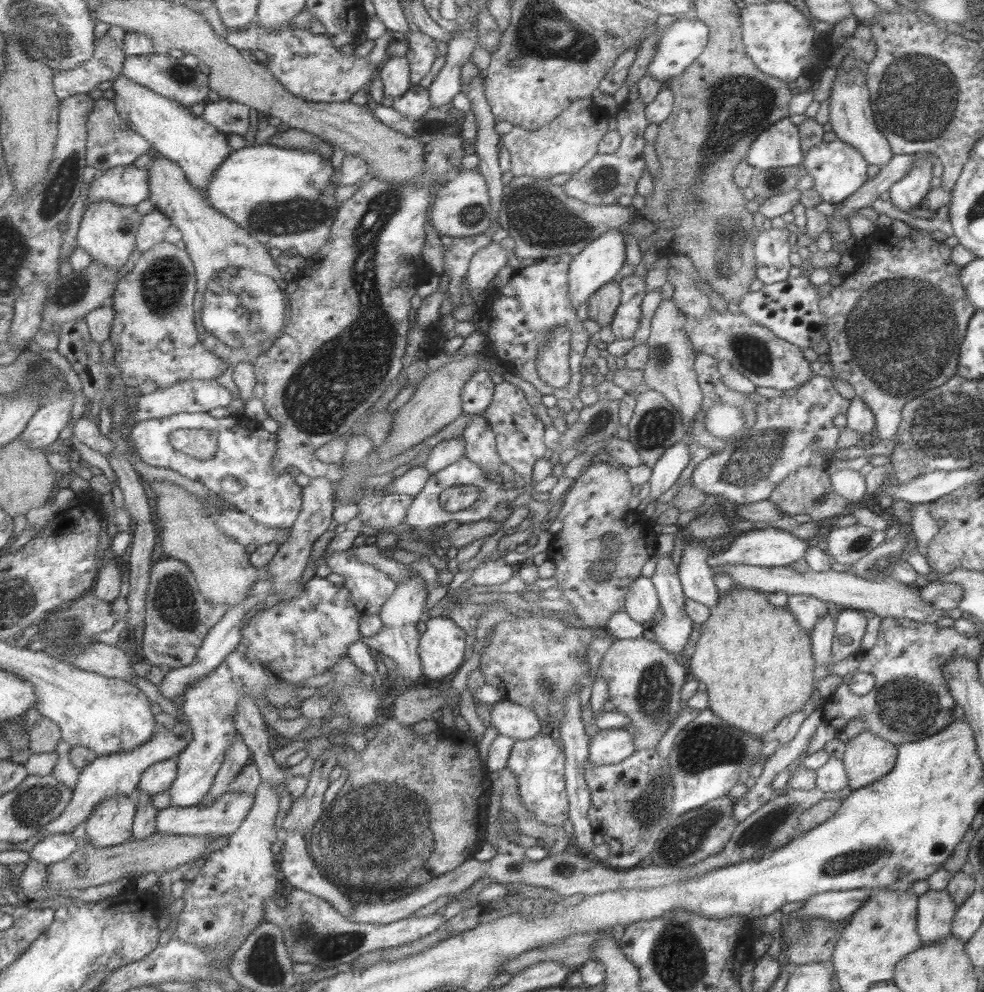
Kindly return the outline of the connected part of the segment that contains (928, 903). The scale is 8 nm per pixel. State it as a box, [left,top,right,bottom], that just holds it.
[917,890,956,944]

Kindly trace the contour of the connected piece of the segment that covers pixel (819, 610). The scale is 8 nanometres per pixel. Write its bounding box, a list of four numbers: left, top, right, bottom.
[786,594,828,632]

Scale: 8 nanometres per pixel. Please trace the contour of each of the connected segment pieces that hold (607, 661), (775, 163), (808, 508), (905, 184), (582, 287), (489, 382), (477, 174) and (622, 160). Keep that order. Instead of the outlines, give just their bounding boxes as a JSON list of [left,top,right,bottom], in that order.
[[596,636,690,751],[746,116,802,170],[768,466,850,521],[888,153,932,211],[571,229,626,307],[464,370,498,414],[433,171,495,238],[564,98,650,206]]

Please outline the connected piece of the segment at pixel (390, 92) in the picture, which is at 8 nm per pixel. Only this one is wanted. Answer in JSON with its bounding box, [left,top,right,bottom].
[379,56,415,98]

